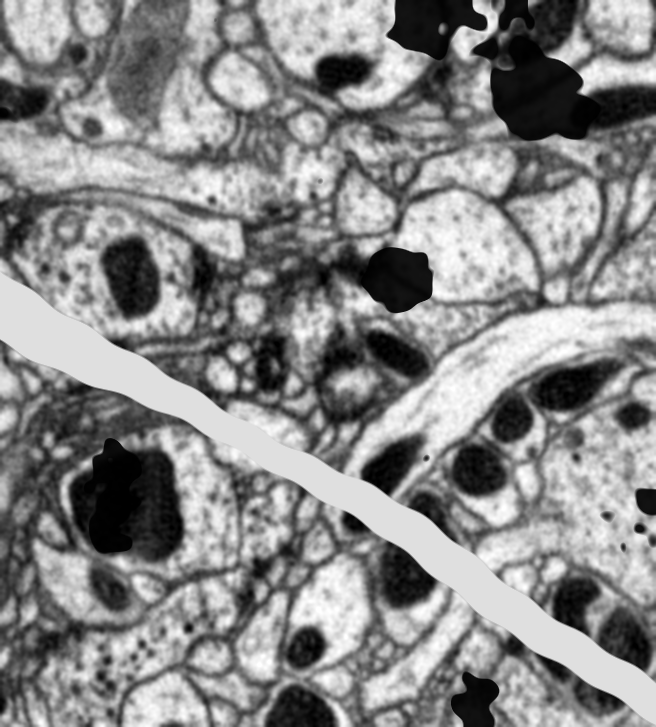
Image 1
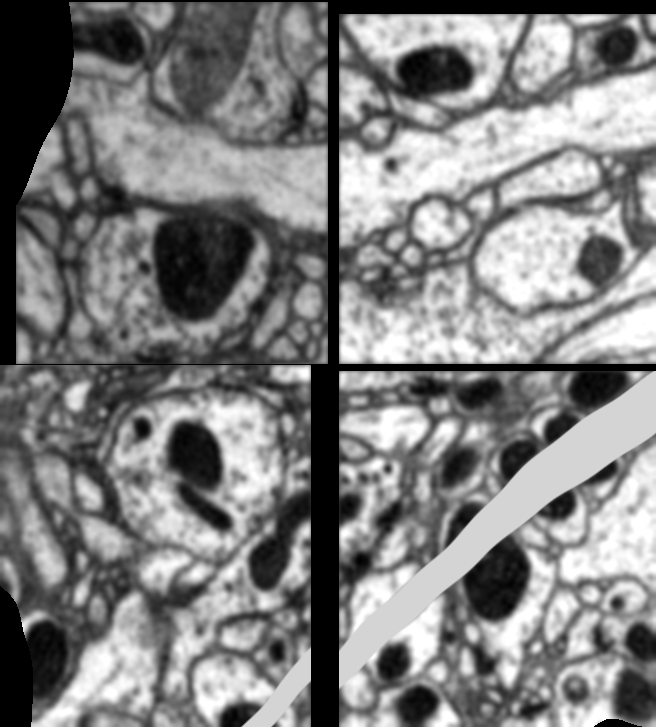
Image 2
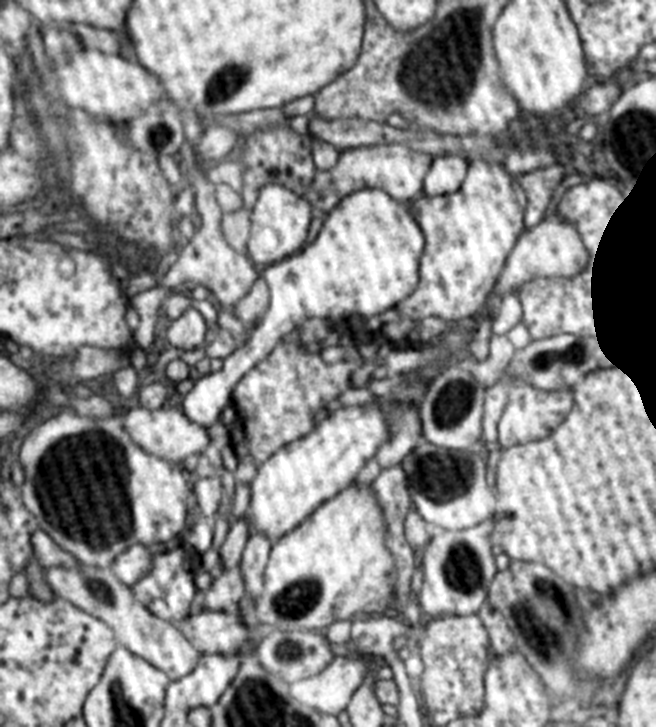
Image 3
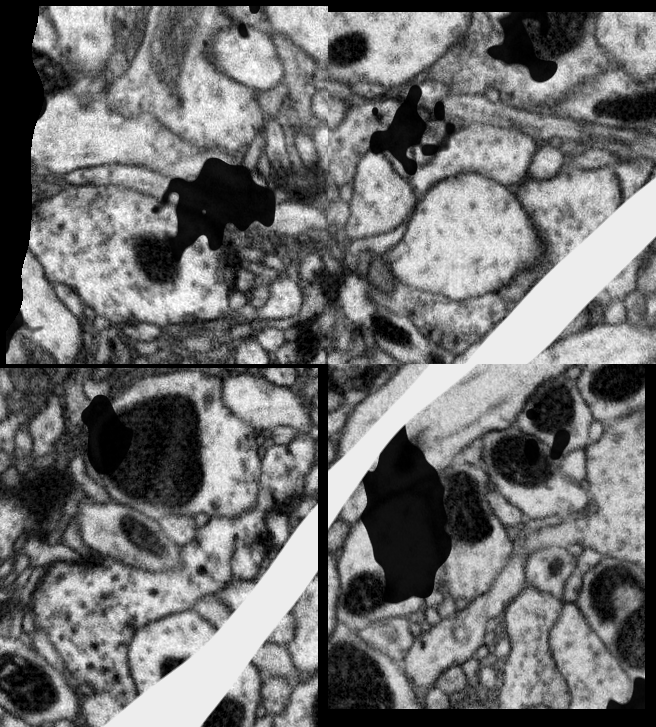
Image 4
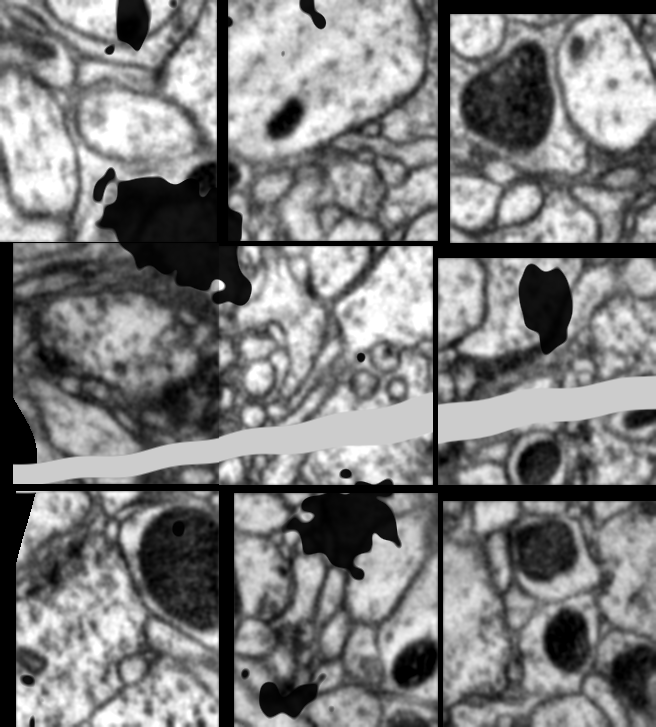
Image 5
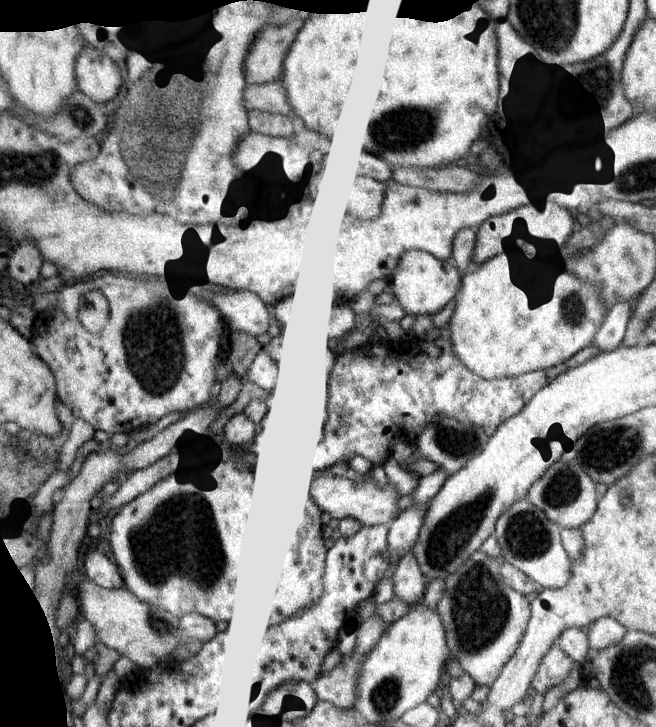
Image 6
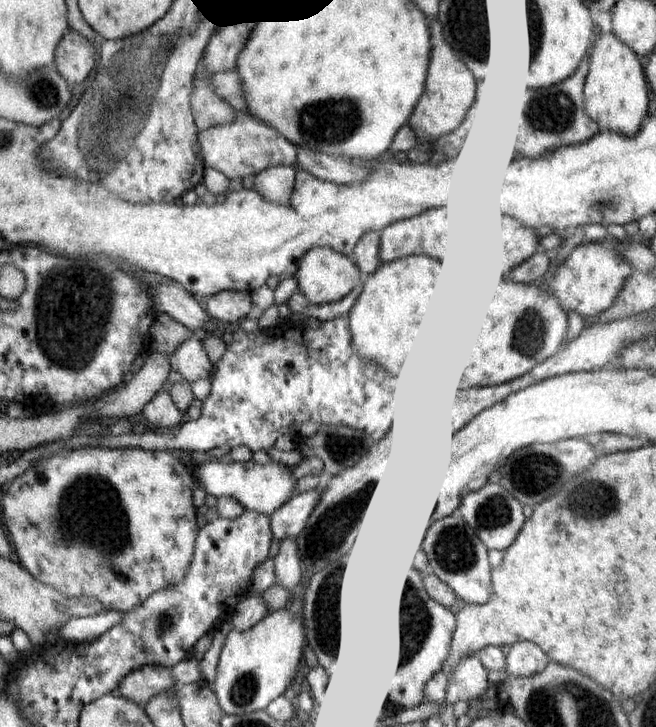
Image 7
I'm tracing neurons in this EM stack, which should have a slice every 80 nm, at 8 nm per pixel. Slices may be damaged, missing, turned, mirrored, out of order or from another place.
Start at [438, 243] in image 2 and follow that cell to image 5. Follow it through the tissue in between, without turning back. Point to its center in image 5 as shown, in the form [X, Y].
[341, 253]

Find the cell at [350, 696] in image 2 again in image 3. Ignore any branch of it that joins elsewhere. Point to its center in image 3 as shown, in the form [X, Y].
[98, 591]

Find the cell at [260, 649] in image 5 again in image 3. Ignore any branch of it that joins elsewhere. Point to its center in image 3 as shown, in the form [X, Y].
[134, 564]

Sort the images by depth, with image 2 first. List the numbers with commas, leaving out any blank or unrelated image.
2, 7, 6, 1, 4, 3, 5

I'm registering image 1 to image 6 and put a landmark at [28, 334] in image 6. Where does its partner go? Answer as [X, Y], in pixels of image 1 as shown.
[5, 246]

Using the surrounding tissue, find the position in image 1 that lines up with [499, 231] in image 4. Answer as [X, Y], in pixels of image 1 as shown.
[479, 244]

